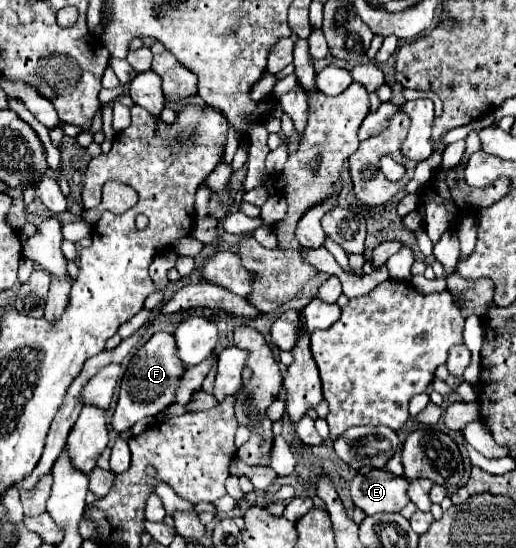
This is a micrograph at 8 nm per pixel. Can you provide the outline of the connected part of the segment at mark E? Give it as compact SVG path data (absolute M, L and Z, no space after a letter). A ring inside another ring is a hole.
M386 469L362 471L350 483L350 497L366 515L396 513L408 503L408 481L394 477Z

